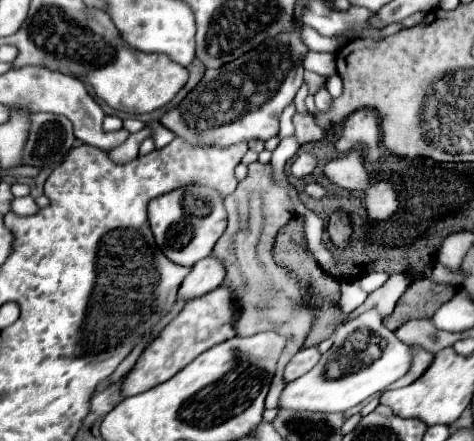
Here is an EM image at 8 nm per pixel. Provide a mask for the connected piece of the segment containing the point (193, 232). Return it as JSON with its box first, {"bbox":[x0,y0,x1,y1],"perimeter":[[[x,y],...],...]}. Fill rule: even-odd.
{"bbox":[149,183,227,267],"perimeter":[[[191,183],[187,187],[169,191],[165,195],[155,197],[149,203],[149,223],[151,223],[151,231],[155,235],[155,241],[159,245],[159,249],[171,259],[177,261],[177,265],[185,265],[185,267],[193,267],[199,259],[205,259],[211,255],[213,245],[217,243],[217,239],[223,235],[225,227],[227,227],[227,211],[223,207],[223,195],[211,187],[205,185],[197,185]]]}

